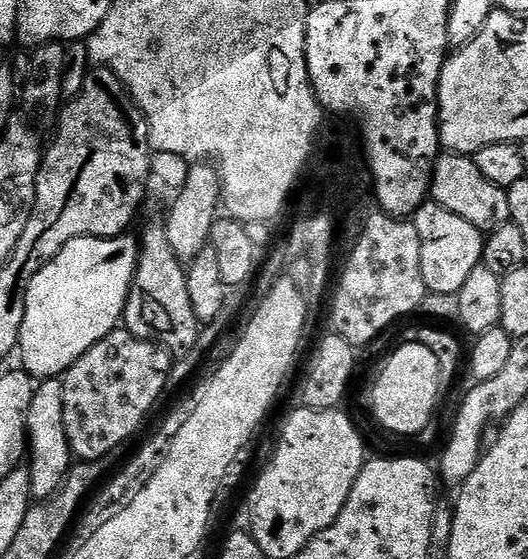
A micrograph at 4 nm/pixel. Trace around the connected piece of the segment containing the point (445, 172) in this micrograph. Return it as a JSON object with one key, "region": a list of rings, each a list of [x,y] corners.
{"region":[[[454,152],[441,154],[435,163],[430,195],[433,202],[444,205],[452,213],[464,217],[483,233],[501,227],[503,223],[511,222],[512,219],[507,188],[498,187],[492,181],[488,181],[471,156]]]}

